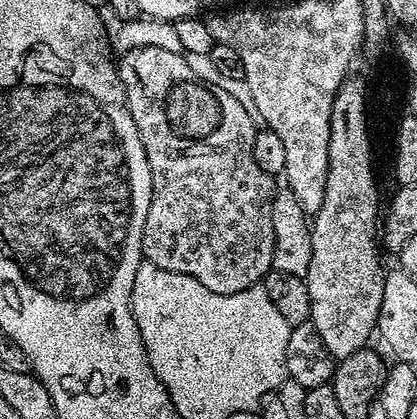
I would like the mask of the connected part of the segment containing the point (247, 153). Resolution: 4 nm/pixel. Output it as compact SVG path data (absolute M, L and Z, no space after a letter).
M139 47L120 54L119 72L121 82L125 88L125 98L131 111L131 119L135 119L135 127L139 131L139 139L143 143L143 151L147 155L147 163L151 167L151 183L153 184L153 198L151 207L147 211L147 223L143 227L143 243L141 252L144 260L155 263L155 267L163 267L163 271L175 271L183 275L191 275L207 287L207 291L215 291L219 295L231 295L239 291L247 291L252 285L260 285L273 269L273 239L272 236L261 237L261 229L268 230L271 222L269 216L273 210L274 178L255 163L253 148L258 126L253 125L255 117L247 108L246 102L237 98L236 92L221 93L220 96L205 82L200 81L197 72L187 67L184 53L163 51L163 47Z

